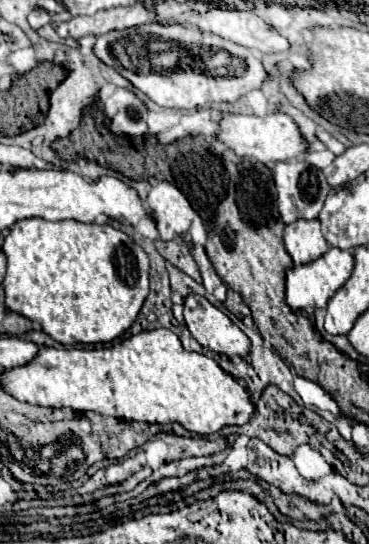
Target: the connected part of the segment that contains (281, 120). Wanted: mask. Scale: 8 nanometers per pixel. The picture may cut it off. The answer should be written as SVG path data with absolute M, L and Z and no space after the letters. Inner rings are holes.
M226 114L220 120L220 128L216 138L228 146L240 158L256 158L260 162L286 162L288 158L298 158L306 150L306 142L302 140L298 126L288 114L270 114L266 118L244 116L244 114Z

